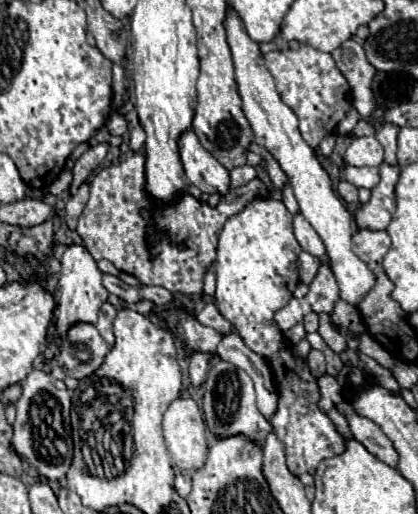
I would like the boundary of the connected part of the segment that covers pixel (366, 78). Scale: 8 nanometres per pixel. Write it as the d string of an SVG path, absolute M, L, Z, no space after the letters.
M351 38L339 46L337 50L333 50L331 56L351 86L353 108L359 112L361 118L371 118L373 110L375 110L371 82L373 82L373 76L377 70L365 58L363 44Z

